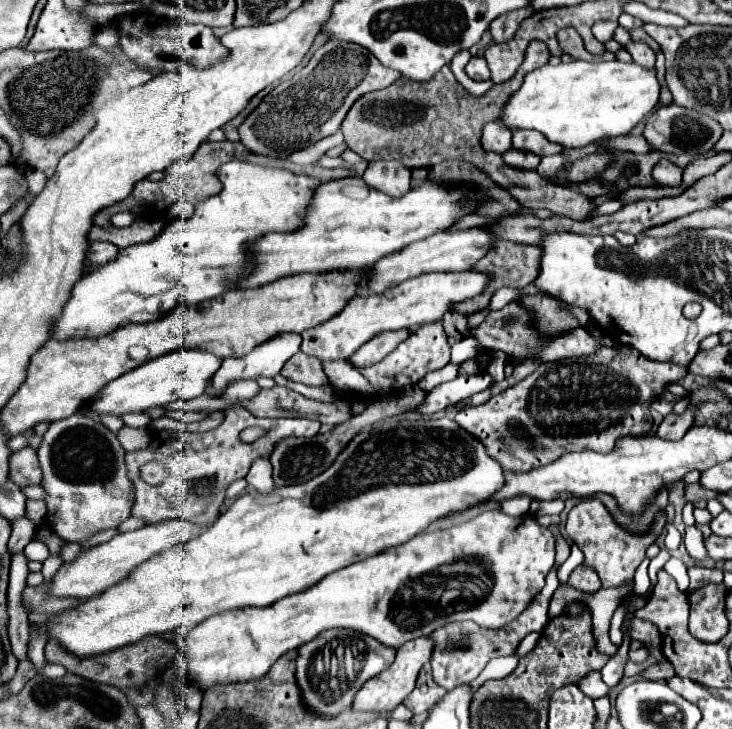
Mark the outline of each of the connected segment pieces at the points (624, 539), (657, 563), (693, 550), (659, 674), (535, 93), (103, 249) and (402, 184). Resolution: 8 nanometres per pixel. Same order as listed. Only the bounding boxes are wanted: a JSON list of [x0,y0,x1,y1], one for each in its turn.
[[566,499,666,587],[644,549,670,599],[684,527,708,561],[642,659,676,681],[500,61,660,147],[86,243,118,265],[362,161,412,197]]

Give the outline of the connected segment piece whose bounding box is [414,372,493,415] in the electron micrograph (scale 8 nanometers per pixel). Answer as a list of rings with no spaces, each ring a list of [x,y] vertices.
[[[486,372],[476,375],[460,375],[460,377],[456,377],[454,381],[442,383],[442,385],[438,385],[436,389],[432,389],[432,391],[428,393],[428,397],[426,397],[418,407],[414,407],[414,411],[416,411],[416,413],[424,413],[424,415],[442,411],[442,409],[446,409],[448,405],[456,405],[458,401],[464,401],[464,399],[468,399],[470,395],[483,391],[492,384],[493,379]]]

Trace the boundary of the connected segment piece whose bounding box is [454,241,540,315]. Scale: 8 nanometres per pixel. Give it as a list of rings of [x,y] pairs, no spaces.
[[[500,241],[496,247],[490,249],[488,257],[482,257],[472,269],[490,273],[492,281],[490,281],[488,289],[482,295],[478,295],[474,299],[468,299],[468,301],[454,307],[454,311],[464,313],[464,315],[470,315],[470,313],[480,311],[480,309],[488,309],[490,297],[500,287],[526,287],[526,285],[534,283],[534,279],[538,277],[538,271],[540,271],[540,247],[538,245],[520,245],[520,243],[512,243],[512,241]]]

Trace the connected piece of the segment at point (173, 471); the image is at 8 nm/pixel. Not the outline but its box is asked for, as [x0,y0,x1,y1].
[126,405,320,529]

